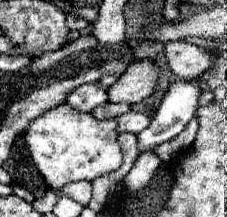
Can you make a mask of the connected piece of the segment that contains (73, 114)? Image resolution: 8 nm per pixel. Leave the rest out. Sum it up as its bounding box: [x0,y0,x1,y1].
[23,103,121,189]

